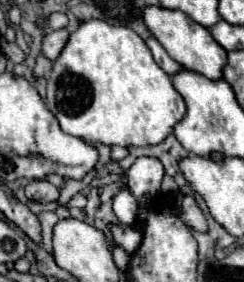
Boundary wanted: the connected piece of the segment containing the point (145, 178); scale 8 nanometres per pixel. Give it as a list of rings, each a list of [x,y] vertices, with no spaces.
[[[140,156],[126,172],[128,188],[146,208],[152,208],[154,198],[160,194],[160,182],[164,178],[164,166],[158,158]]]

